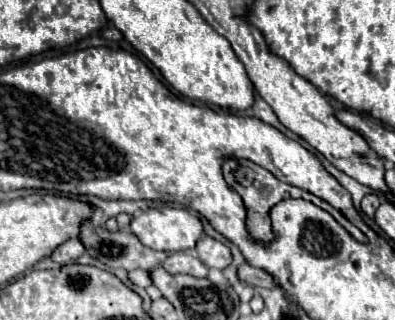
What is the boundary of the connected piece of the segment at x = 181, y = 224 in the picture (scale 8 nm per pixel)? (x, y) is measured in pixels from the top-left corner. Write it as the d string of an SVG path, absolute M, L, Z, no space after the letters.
M163 206L145 210L131 218L131 232L151 250L191 250L203 236L203 226L197 216L185 208Z

